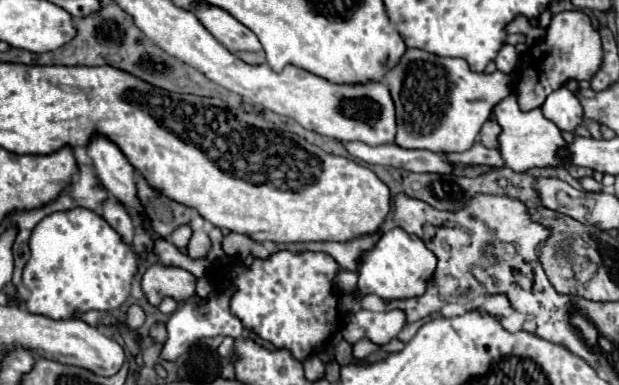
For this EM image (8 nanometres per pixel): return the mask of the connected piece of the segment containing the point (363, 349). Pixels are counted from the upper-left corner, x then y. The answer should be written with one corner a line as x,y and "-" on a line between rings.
360,340
360,342
356,342
354,348
352,348
352,356
354,356
356,360
366,360
366,356
368,356
370,352
374,352
374,350
378,350
376,344
372,344
372,342
368,342
368,340

